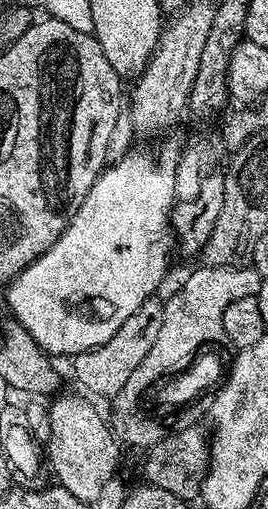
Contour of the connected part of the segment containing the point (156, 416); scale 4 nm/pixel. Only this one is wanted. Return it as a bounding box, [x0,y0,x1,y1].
[135,333,232,439]

